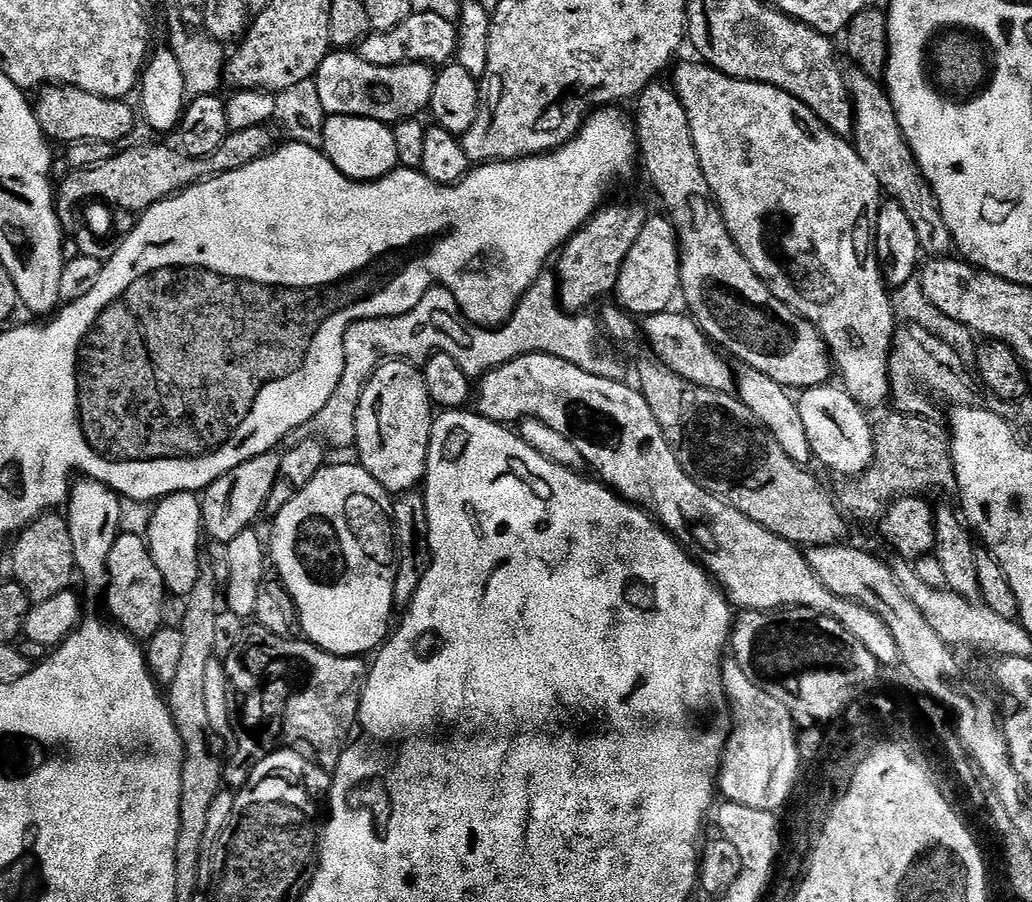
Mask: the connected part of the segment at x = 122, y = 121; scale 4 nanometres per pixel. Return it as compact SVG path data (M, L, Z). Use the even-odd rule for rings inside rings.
M69 84L44 86L35 97L36 117L49 141L61 140L64 146L77 144L80 140L97 140L119 145L136 128L136 116L123 99L107 100L86 90L71 88Z

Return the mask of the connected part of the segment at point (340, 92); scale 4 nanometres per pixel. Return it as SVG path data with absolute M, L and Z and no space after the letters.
M337 49L329 51L314 79L325 115L360 116L393 125L419 117L431 105L436 75L426 64L373 66L355 51Z

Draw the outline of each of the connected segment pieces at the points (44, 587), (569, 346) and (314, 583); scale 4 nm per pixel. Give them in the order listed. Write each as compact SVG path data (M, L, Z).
M45 514L33 520L28 527L22 529L11 545L12 576L11 579L26 590L28 599L33 604L41 604L54 594L62 594L73 587L72 579L78 573L74 562L74 542L70 542L68 521L60 514Z
M541 274L521 298L508 321L497 328L481 328L478 324L468 323L460 313L454 294L450 294L450 290L445 288L433 286L428 289L422 302L418 302L418 306L414 306L414 310L406 314L356 320L349 326L344 335L344 369L338 390L330 394L330 402L326 402L310 428L329 445L344 444L347 440L349 443L350 430L356 427L358 406L368 379L382 361L393 354L398 354L399 359L409 362L423 361L434 352L450 354L450 358L460 364L468 377L479 378L485 372L501 368L506 362L519 356L545 352L569 360L595 376L619 380L625 375L624 368L614 357L607 356L600 349L600 336L602 337L602 332L597 321L595 324L588 314L573 314L560 307L556 278L552 274Z
M359 463L331 464L321 468L318 474L314 474L314 478L308 481L308 485L300 489L296 497L275 516L273 524L276 525L272 528L272 544L270 540L270 560L274 565L275 575L284 583L286 590L294 598L296 609L300 615L300 628L303 635L324 652L335 656L363 657L364 652L373 651L372 653L375 653L385 643L390 632L388 619L392 616L392 608L394 609L394 582L396 581L396 565L398 563L396 530L392 523L394 500L366 469L360 467Z

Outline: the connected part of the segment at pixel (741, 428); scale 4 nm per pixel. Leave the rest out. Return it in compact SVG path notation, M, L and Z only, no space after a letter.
M645 354L645 356L637 362L636 372L640 375L638 387L640 393L646 398L646 406L650 406L651 412L654 413L654 418L658 418L658 426L662 426L662 434L666 438L666 442L670 442L670 446L674 450L674 454L678 458L682 470L686 470L686 474L690 474L690 478L694 478L694 482L698 482L698 486L702 486L707 492L717 496L719 500L725 500L734 510L738 510L742 514L746 514L746 518L758 522L758 526L762 526L766 530L778 534L778 538L789 540L790 543L797 546L817 548L819 544L839 544L847 537L844 535L848 532L849 521L846 519L844 513L840 511L837 497L833 495L833 493L831 496L831 494L807 472L809 470L807 467L795 464L790 458L790 454L786 454L786 450L782 450L782 446L778 446L778 442L774 438L772 431L770 431L761 420L754 418L754 414L735 395L727 392L706 390L702 386L698 386L694 382L690 382L686 378L674 374L663 362L657 360L656 357L651 354Z

